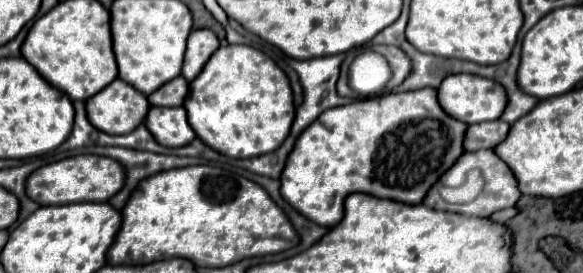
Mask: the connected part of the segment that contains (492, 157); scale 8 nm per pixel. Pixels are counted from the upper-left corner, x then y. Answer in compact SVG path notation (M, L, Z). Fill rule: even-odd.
M478 150L478 152L466 152L460 156L460 160L454 164L452 170L448 170L438 182L436 186L426 194L424 198L424 204L428 208L434 208L434 210L446 210L446 212L458 212L458 214L466 214L466 216L490 216L502 208L508 208L508 206L514 206L520 198L520 190L518 190L518 180L514 176L514 172L508 168L508 164L504 160L500 160L496 156L494 150ZM470 170L480 170L484 180L486 180L486 188L484 192L480 192L480 196L476 200L472 200L470 204L450 204L450 202L444 202L438 194L438 188L440 186L460 186L460 182L466 182L466 174Z

